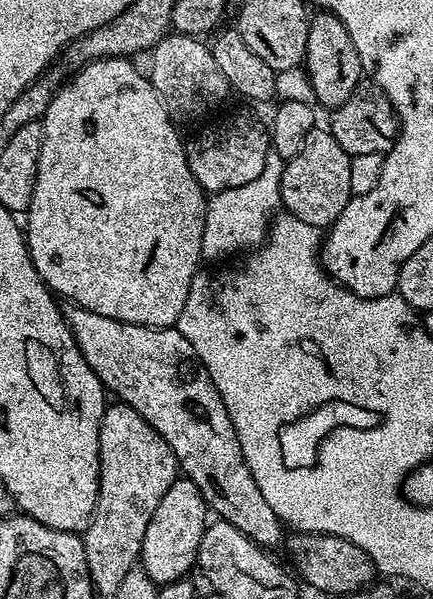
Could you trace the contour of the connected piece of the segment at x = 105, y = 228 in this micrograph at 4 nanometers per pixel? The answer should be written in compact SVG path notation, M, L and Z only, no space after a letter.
M126 57L98 59L94 63L87 63L85 67L77 68L70 83L64 84L63 87L61 84L55 90L52 101L40 120L42 144L36 185L30 210L24 215L26 247L30 251L30 260L36 273L55 296L63 295L63 300L75 303L77 307L100 313L104 317L112 317L116 321L135 323L141 327L173 327L180 317L180 309L184 309L184 301L188 301L188 289L194 276L200 271L198 263L200 264L201 256L202 220L205 217L207 196L196 177L192 177L192 171L188 169L184 139L178 136L179 128L164 109L149 78L143 72L141 75L130 63L133 62Z

